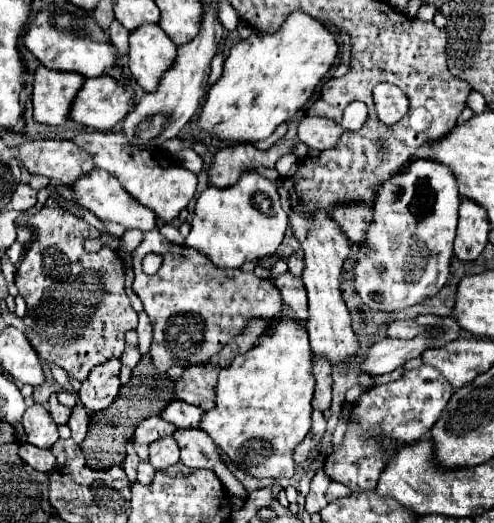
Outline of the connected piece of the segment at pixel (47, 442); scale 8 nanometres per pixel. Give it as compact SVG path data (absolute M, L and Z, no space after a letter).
M35 403L35 405L27 407L25 417L23 417L23 427L25 427L27 441L35 447L51 449L53 443L59 439L57 425L49 417L49 411L43 405Z

